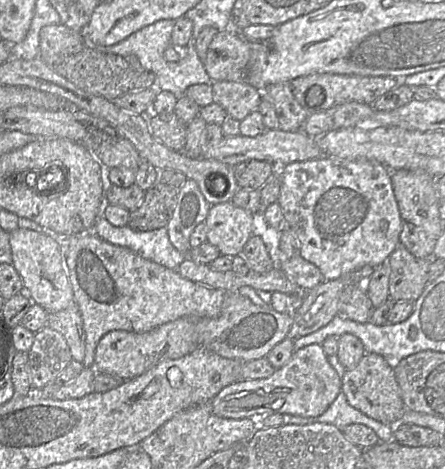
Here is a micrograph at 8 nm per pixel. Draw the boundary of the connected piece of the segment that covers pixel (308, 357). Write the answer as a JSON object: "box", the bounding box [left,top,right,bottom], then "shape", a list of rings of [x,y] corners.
{"box":[210,344,342,419],"shape":[[[321,344],[295,351],[291,359],[268,378],[239,380],[219,392],[210,402],[217,416],[228,419],[257,418],[271,414],[317,417],[323,414],[341,392],[342,379],[329,364]]]}

